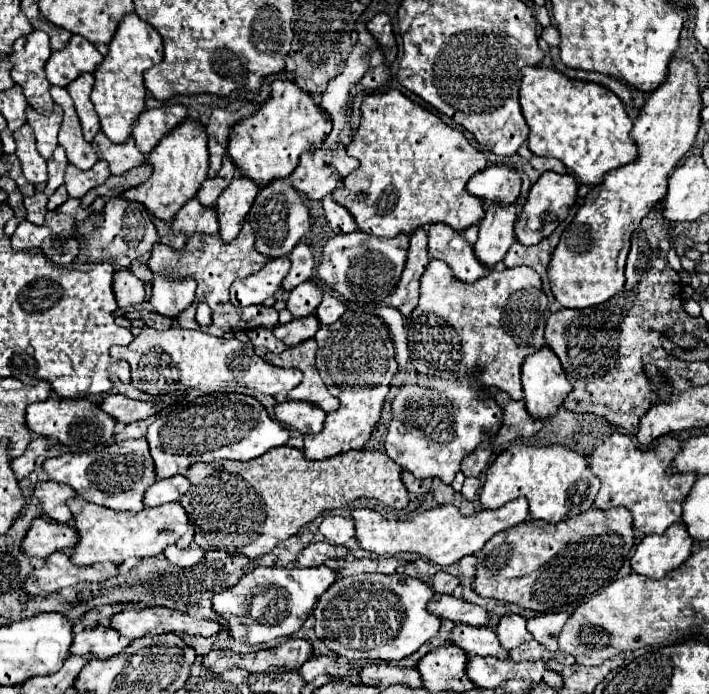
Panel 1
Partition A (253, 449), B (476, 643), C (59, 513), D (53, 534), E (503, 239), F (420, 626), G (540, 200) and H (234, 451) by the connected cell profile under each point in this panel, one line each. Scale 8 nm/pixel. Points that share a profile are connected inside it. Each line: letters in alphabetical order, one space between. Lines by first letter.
A H
B
C
D
E
F
G

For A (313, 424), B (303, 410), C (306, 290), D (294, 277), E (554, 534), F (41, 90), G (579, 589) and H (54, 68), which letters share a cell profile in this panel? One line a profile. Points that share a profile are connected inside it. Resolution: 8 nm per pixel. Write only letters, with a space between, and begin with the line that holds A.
A B
C
D
E G
F
H

